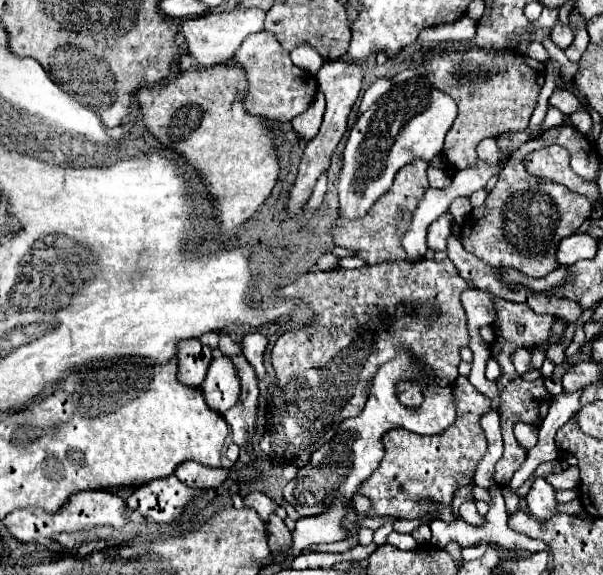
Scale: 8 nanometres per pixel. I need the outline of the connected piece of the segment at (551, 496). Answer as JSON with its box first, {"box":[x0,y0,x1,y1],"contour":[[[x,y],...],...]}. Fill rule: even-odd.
{"box":[527,478,583,521],"contour":[[[536,478],[527,499],[527,505],[531,509],[531,513],[545,521],[550,519],[556,514],[567,514],[577,516],[582,510],[583,506],[580,500],[573,500],[565,504],[558,504],[555,501],[555,489],[545,481],[543,478]]]}

